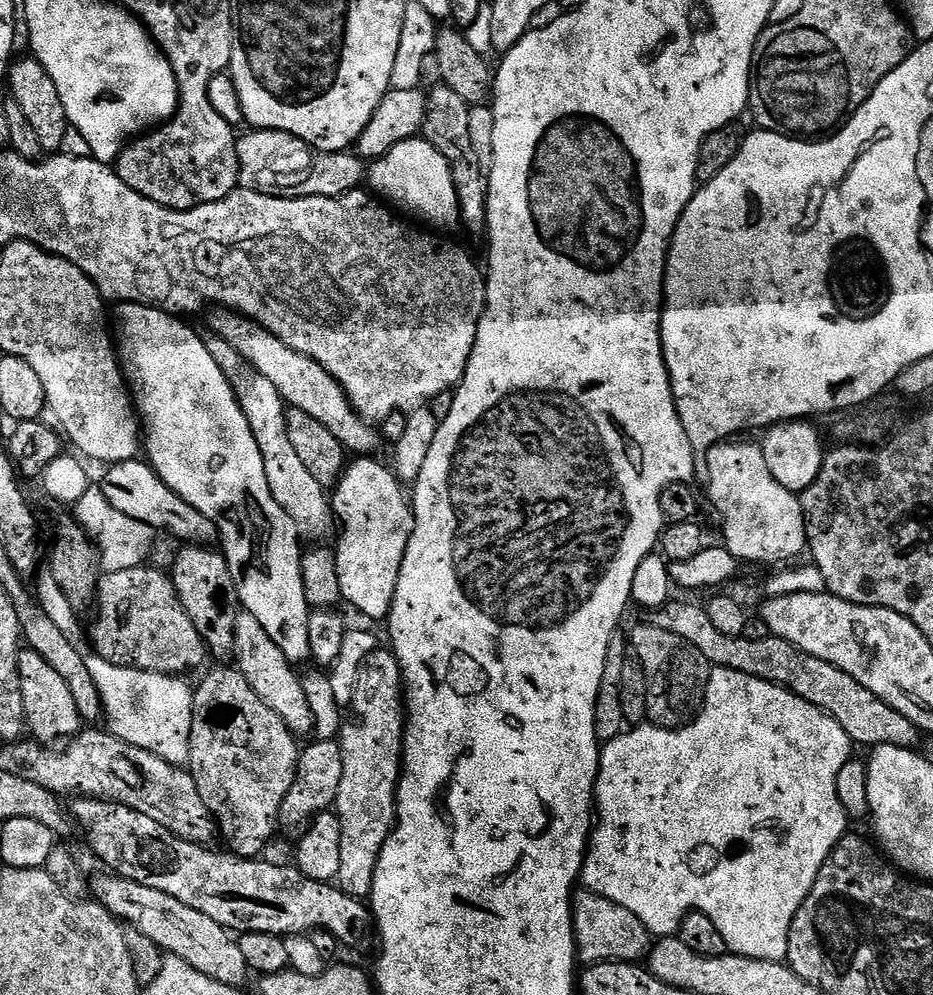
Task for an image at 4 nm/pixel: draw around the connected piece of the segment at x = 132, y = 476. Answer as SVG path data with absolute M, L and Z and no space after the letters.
M143 459L127 460L125 464L113 464L107 469L108 472L102 481L102 487L110 506L114 510L122 510L138 522L146 522L146 526L155 528L161 533L169 532L176 540L184 540L188 546L212 546L220 539L220 532L216 524L206 518L206 514L198 514L190 502L186 502L162 478L153 470L152 465Z

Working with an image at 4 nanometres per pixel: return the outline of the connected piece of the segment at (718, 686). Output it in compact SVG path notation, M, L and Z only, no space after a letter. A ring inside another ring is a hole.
M713 667L710 678L708 679L708 693L704 695L704 706L700 709L700 715L697 716L691 724L686 724L683 728L662 728L651 722L645 722L633 727L631 730L625 730L618 738L607 741L607 743L601 747L600 773L596 779L596 794L594 797L594 808L598 813L598 823L595 825L592 839L588 845L588 854L584 858L584 871L582 873L583 887L587 889L587 891L602 894L602 898L616 900L618 906L626 906L630 910L630 914L638 914L640 921L649 926L655 926L655 924L672 924L672 926L678 926L688 917L688 913L694 911L704 912L710 918L710 922L714 922L714 926L718 926L718 930L722 930L722 938L726 938L729 953L737 956L749 956L755 960L787 961L790 926L794 922L794 918L798 914L802 902L810 894L810 890L814 886L814 882L818 878L818 874L822 870L826 858L830 858L833 850L840 845L841 835L849 831L848 823L850 823L850 817L848 813L845 812L842 802L836 793L836 779L838 778L838 770L842 770L842 766L850 758L851 752L848 751L853 751L853 748L852 739L846 734L846 730L842 730L842 726L833 716L826 714L818 706L814 706L810 702L798 698L798 694L794 694L790 690L786 690L777 684L766 682L762 678L754 678L750 674L742 674L738 670Z

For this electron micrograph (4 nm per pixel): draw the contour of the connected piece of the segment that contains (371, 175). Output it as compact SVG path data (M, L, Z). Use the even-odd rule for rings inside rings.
M426 139L398 142L398 146L391 148L382 158L371 161L366 172L366 184L381 201L401 213L413 212L418 219L437 224L440 228L460 224L458 194L454 190L450 166Z

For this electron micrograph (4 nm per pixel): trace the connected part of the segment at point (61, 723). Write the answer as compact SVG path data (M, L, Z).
M31 650L21 651L18 678L22 682L24 719L31 739L45 746L52 746L55 745L55 740L64 742L81 732L82 721L78 706L74 706L74 697L66 687L66 681L58 675L58 670L54 670L54 666L50 666L50 662L42 658L42 654Z

